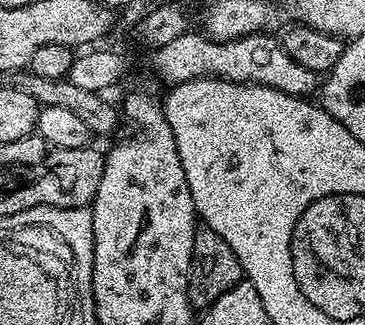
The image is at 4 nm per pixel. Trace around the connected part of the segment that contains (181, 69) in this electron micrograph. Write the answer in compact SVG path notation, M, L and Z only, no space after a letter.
M188 30L178 38L173 38L165 46L152 51L151 68L154 74L167 86L184 84L187 81L214 78L265 85L281 90L291 96L310 97L318 89L319 78L307 67L297 65L283 50L282 43L268 33L255 33L240 39L212 40L202 33Z

